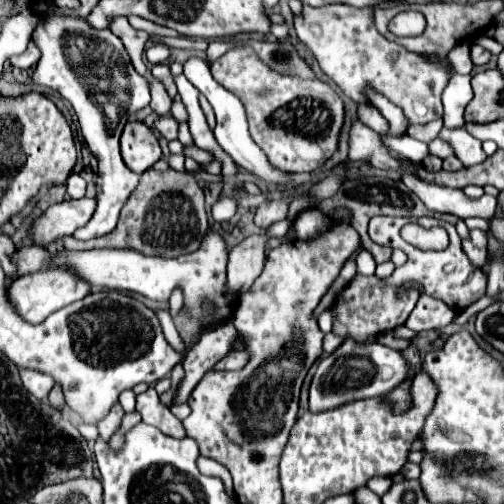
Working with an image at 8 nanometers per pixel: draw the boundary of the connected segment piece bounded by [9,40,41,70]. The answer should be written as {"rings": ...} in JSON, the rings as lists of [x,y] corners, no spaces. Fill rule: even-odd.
{"rings":[[[31,40],[31,42],[29,42],[29,46],[27,46],[27,50],[25,50],[21,56],[11,56],[11,58],[9,58],[9,62],[11,62],[11,66],[13,66],[13,68],[25,70],[25,68],[35,66],[39,58],[41,58],[41,52],[39,52],[37,44]]]}

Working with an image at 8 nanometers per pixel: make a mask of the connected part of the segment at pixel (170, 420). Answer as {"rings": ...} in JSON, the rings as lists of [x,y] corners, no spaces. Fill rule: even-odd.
{"rings":[[[151,386],[147,392],[137,396],[137,412],[143,416],[143,422],[149,426],[159,428],[163,434],[173,438],[183,438],[185,430],[183,424],[171,414],[169,408],[161,406],[155,388]]]}

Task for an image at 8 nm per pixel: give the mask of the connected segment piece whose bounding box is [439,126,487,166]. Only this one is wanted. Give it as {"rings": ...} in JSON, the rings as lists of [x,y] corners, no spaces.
{"rings":[[[441,128],[439,138],[443,142],[447,142],[455,156],[463,162],[463,166],[475,166],[485,162],[487,154],[481,148],[481,142],[477,138],[473,138],[465,128]]]}

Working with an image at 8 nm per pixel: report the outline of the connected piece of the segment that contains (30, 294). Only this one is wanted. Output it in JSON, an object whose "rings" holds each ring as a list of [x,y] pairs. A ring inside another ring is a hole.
{"rings":[[[49,264],[43,270],[19,276],[17,280],[13,280],[7,288],[9,292],[9,300],[13,300],[15,310],[31,324],[39,324],[43,322],[49,314],[69,306],[75,300],[85,298],[91,292],[91,284],[85,282],[85,278],[81,278],[73,268],[69,266],[59,266],[59,264]]]}

